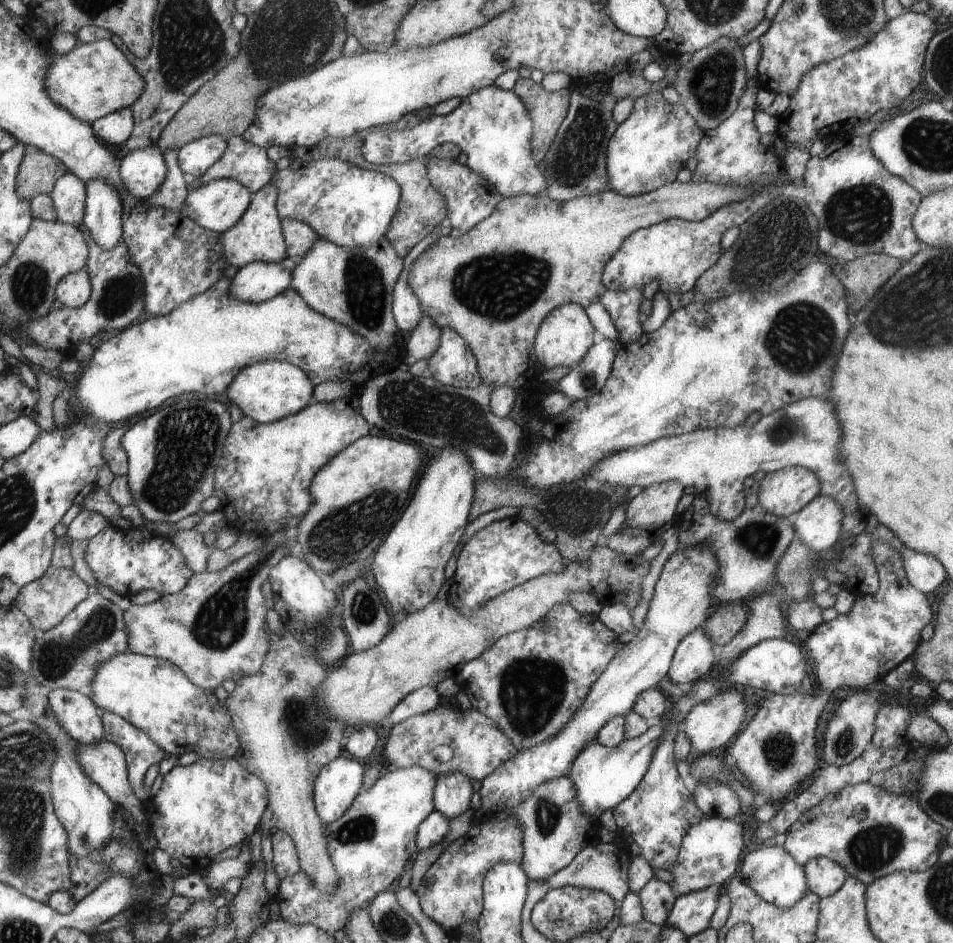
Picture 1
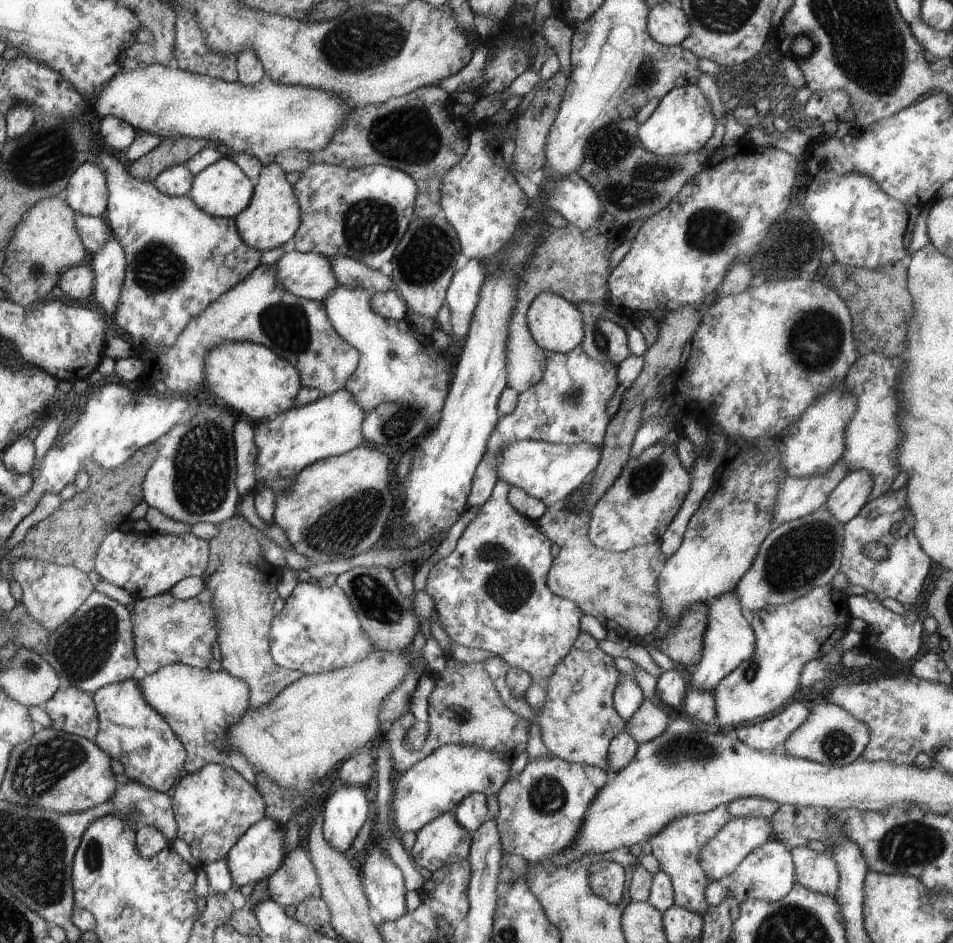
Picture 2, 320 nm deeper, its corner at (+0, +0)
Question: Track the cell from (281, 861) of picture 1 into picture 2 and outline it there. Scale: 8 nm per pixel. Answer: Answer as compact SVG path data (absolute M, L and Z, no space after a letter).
M303 843L287 852L282 866L267 882L270 898L283 907L298 906L310 897L321 898L319 874Z

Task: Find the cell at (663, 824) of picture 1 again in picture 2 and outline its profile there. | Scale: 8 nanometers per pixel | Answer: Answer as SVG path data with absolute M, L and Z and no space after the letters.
M718 805L707 813L681 815L665 826L658 834L648 838L652 845L652 855L654 855L661 864L661 870L670 878L674 889L674 902L679 907L684 907L691 913L698 913L701 917L706 914L709 905L706 897L706 887L713 880L706 874L702 868L699 855L706 843L722 830L723 826L733 816L729 813L728 805Z

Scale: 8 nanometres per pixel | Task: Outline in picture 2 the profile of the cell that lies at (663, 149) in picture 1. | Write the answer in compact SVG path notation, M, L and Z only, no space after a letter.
M696 84L673 88L663 96L650 118L639 125L639 141L655 155L685 155L700 150L712 138L716 119L710 100Z

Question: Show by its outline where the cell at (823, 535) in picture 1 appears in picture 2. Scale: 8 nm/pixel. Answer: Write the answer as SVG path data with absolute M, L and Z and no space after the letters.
M867 470L850 471L830 493L825 508L846 524L870 500L874 479Z

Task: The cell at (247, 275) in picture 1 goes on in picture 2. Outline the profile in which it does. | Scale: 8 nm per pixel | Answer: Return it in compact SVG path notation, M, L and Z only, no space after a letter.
M291 243L284 247L286 254L275 262L277 277L281 280L283 287L292 294L305 299L323 302L325 298L329 297L331 291L340 284L338 278L335 278L334 266L331 265L330 258L318 253L301 253L294 250Z

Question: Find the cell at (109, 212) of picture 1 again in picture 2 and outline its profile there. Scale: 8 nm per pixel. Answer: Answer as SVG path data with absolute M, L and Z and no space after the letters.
M112 236L100 252L93 256L90 264L97 276L94 298L107 315L115 316L122 297L125 269L128 266L125 249Z

